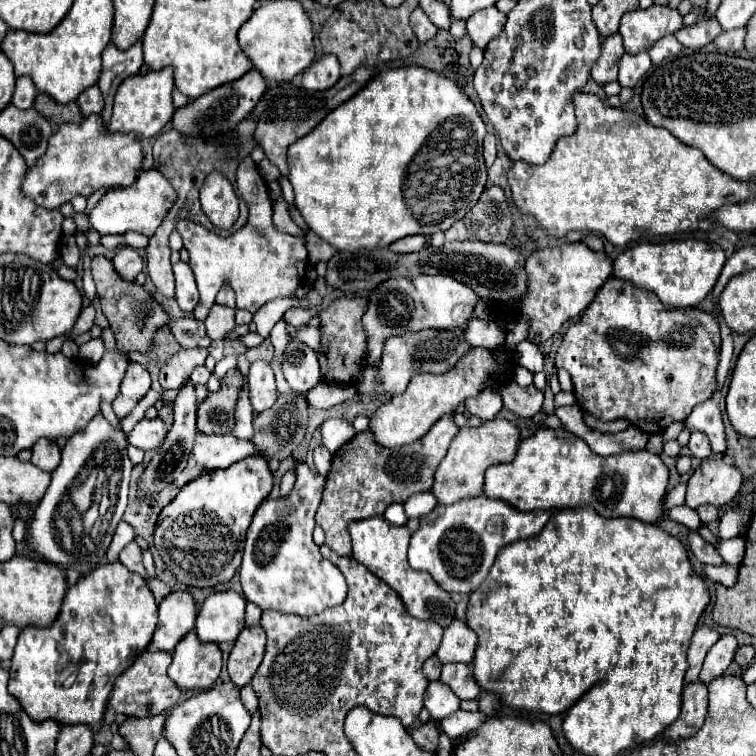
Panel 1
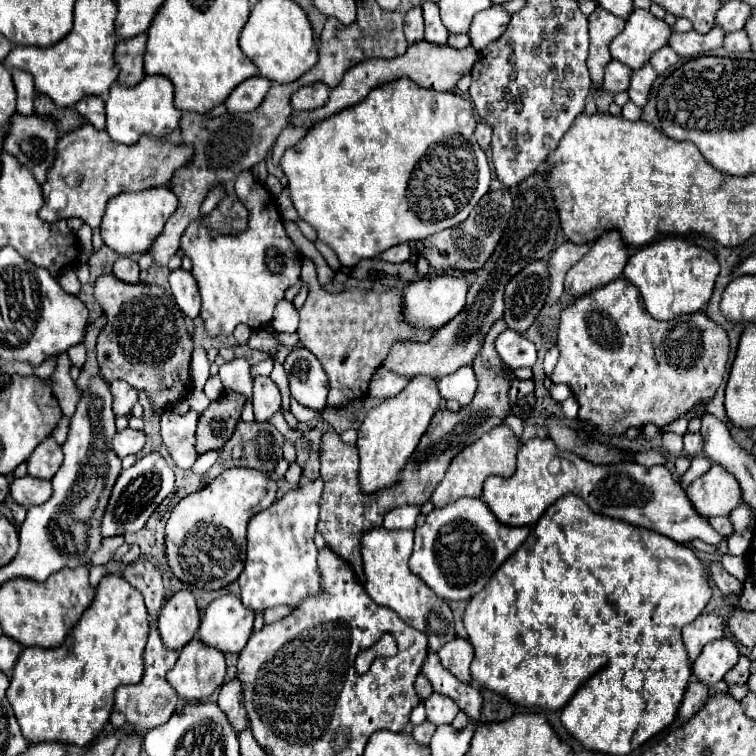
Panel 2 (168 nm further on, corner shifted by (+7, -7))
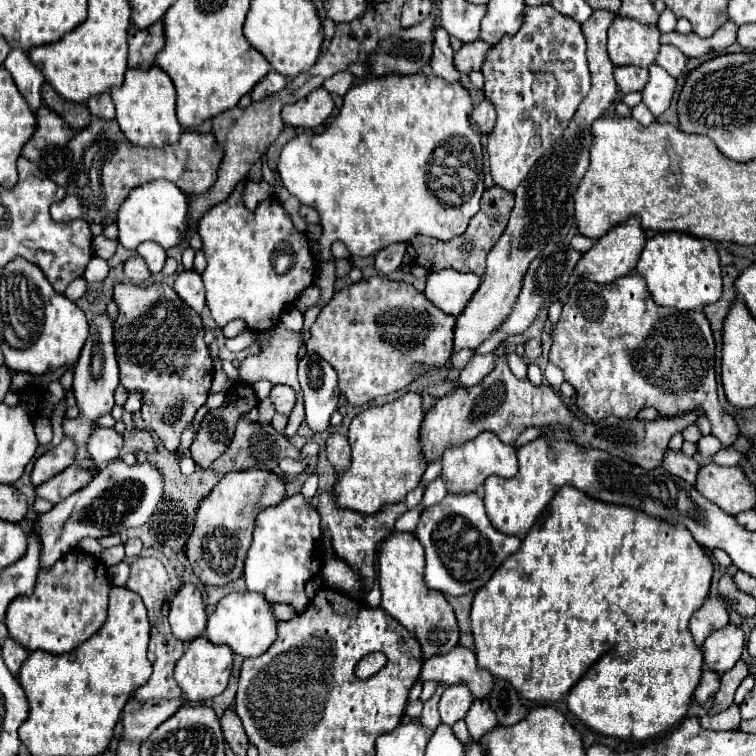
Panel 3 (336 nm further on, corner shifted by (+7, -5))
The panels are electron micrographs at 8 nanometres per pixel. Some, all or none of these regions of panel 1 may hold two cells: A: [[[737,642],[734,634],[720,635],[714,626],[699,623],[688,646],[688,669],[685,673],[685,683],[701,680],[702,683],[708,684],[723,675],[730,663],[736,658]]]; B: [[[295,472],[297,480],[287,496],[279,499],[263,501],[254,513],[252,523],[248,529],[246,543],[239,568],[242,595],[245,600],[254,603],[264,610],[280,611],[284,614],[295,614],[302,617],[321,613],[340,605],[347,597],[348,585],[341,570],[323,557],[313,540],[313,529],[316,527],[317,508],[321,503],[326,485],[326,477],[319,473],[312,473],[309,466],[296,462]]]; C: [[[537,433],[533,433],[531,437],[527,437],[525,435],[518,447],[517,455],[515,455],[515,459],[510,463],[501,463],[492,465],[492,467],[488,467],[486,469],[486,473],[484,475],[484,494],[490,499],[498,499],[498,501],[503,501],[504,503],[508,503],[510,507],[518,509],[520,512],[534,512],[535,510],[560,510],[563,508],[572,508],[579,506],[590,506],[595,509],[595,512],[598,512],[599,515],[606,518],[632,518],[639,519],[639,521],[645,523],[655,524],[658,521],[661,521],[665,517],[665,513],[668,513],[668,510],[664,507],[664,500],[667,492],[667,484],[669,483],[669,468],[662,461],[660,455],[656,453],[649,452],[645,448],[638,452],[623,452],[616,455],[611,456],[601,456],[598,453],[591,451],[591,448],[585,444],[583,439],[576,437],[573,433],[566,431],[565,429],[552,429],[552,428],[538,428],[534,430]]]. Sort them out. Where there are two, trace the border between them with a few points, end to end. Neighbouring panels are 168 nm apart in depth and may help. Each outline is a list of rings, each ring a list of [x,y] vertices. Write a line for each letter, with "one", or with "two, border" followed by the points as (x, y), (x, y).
A: two, border (721, 635), (708, 649), (698, 672), (699, 679)
B: one
C: one

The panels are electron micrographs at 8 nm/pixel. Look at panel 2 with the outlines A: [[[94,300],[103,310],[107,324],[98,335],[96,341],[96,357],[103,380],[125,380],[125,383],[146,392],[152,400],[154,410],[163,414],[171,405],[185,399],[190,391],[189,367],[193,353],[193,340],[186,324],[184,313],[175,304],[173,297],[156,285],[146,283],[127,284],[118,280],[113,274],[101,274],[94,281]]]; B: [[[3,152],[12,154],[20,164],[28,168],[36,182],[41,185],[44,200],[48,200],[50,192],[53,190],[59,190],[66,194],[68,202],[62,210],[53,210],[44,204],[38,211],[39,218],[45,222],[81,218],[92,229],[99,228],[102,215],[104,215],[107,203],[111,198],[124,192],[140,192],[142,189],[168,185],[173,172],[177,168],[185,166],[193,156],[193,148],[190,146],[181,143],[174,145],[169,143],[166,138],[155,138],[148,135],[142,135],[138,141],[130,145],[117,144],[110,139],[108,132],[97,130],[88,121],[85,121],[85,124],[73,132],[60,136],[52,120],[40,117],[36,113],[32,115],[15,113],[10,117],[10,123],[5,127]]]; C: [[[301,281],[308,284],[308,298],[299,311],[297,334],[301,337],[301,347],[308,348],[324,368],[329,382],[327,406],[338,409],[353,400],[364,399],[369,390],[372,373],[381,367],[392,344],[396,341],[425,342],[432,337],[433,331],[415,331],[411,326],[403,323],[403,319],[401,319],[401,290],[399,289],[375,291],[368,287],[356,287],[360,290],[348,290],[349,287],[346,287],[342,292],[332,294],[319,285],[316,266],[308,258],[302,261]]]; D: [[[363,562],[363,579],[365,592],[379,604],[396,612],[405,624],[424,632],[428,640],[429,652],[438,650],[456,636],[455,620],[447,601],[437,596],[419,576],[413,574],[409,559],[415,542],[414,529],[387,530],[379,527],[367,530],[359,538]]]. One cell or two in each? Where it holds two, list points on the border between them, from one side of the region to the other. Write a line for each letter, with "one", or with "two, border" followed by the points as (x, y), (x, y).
A: one
B: two, border (60, 136), (54, 149), (53, 162), (46, 170), (43, 185)
C: one
D: one

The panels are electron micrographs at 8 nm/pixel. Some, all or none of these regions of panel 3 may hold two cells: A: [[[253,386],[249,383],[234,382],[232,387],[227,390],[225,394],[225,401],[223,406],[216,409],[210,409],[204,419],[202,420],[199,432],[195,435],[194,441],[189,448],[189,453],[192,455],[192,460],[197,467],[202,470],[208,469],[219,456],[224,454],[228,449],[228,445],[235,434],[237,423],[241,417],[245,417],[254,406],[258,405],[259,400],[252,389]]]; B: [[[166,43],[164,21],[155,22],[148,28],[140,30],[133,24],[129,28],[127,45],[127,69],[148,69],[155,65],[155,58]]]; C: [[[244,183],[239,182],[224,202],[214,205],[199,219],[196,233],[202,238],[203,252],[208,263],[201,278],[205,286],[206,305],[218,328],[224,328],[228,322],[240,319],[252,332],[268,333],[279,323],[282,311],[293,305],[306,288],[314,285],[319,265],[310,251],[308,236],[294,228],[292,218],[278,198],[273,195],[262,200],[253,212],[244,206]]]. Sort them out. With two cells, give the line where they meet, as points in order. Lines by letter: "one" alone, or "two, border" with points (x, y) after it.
A: one
B: one
C: one

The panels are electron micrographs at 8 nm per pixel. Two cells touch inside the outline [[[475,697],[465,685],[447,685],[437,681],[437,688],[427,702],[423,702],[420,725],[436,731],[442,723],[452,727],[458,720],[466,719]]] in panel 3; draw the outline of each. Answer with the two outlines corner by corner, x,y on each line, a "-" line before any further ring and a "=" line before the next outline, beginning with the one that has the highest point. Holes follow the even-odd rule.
437,681
437,688
427,702
423,702
423,712
419,719
420,725
427,726
428,729
436,731
441,723
441,716
439,714
439,701
447,688
447,683
=
447,685
439,701
441,723
452,727
458,720
466,719
475,697
465,685

